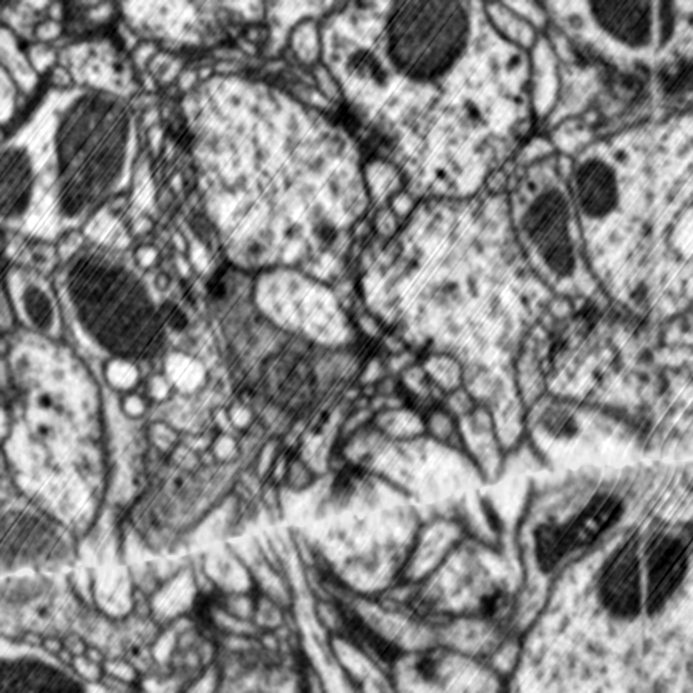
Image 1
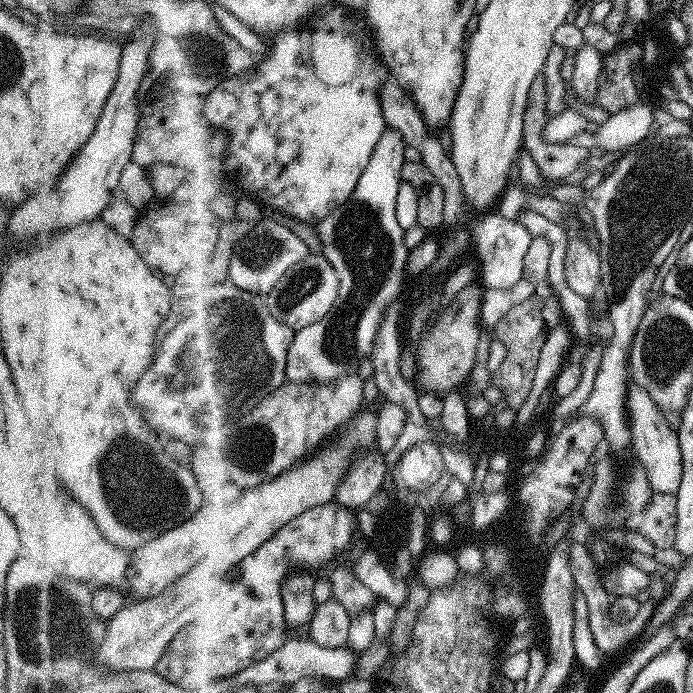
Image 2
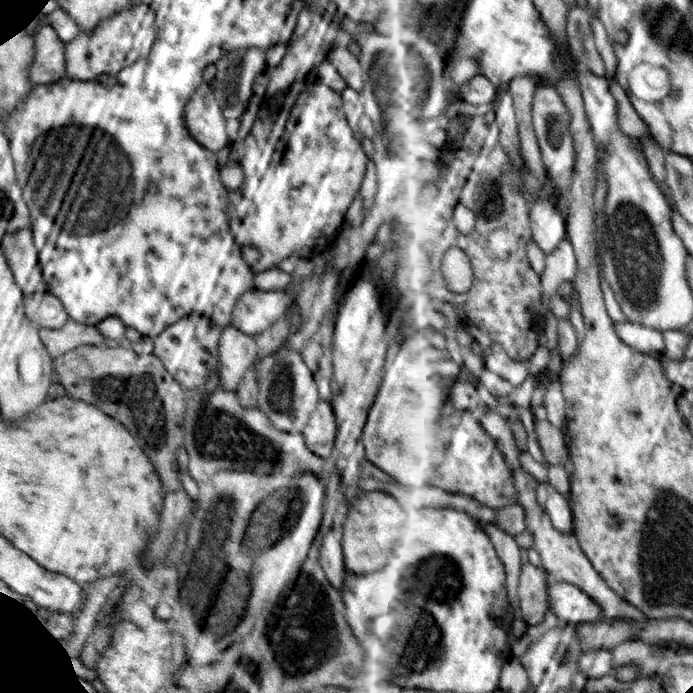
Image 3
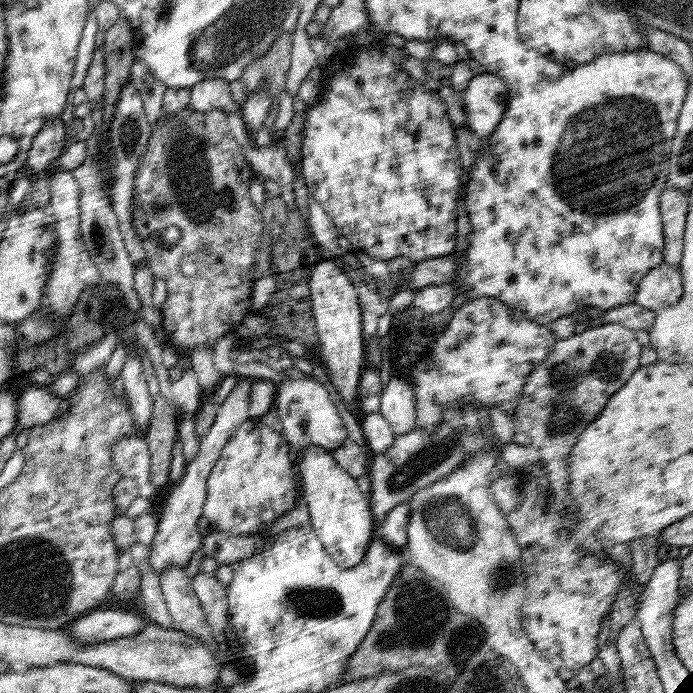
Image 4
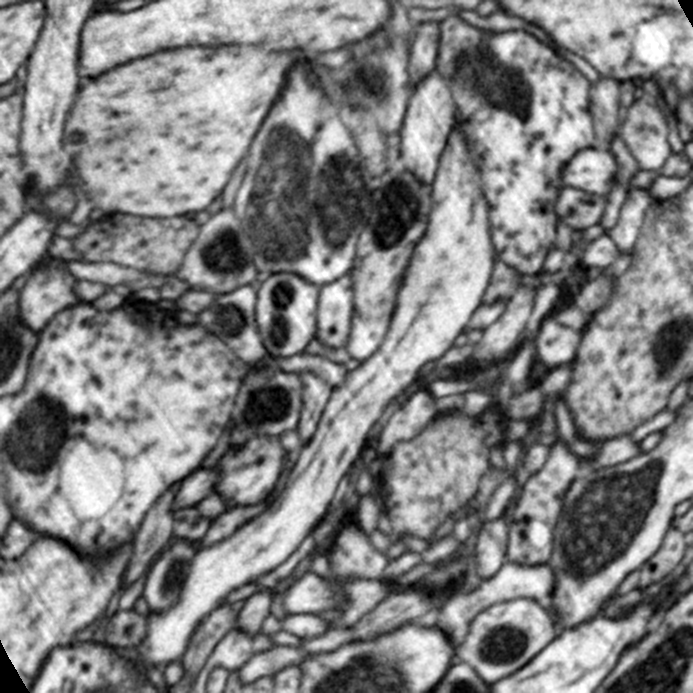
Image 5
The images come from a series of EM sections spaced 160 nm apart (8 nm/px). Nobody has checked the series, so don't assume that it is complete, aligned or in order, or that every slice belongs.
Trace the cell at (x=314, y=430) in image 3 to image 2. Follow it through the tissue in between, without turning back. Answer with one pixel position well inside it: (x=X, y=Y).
(x=363, y=242)

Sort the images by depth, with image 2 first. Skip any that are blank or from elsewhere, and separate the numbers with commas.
2, 5, 3, 4, 1

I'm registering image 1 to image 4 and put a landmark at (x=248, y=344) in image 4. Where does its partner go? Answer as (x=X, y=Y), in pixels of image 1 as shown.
(x=275, y=420)

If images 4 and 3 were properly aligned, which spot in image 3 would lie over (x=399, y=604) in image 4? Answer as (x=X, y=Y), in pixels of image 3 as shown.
(x=321, y=613)

